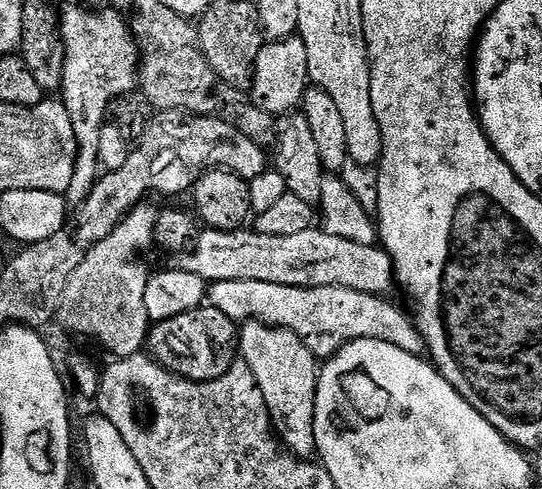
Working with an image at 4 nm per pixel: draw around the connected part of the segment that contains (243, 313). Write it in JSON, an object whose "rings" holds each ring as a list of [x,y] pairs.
{"rings":[[[217,282],[209,288],[210,307],[229,314],[236,322],[259,320],[275,328],[295,332],[309,346],[316,358],[330,358],[354,340],[389,342],[414,356],[423,356],[425,345],[416,321],[399,308],[394,308],[383,296],[374,296],[348,288],[298,288],[277,286],[273,282]]]}

